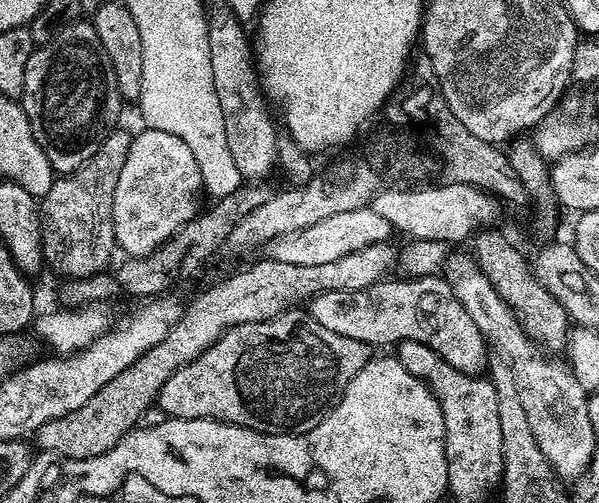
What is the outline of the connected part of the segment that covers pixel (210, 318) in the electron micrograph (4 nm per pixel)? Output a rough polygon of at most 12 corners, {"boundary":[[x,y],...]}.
{"boundary":[[391,244],[329,264],[270,256],[203,291],[142,358],[33,434],[61,458],[109,452],[173,372],[227,330],[321,292],[369,288]]}

